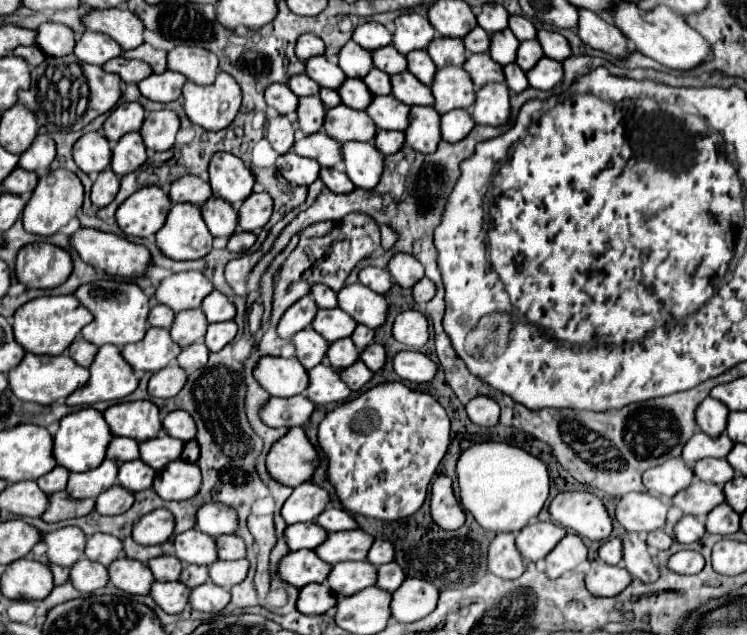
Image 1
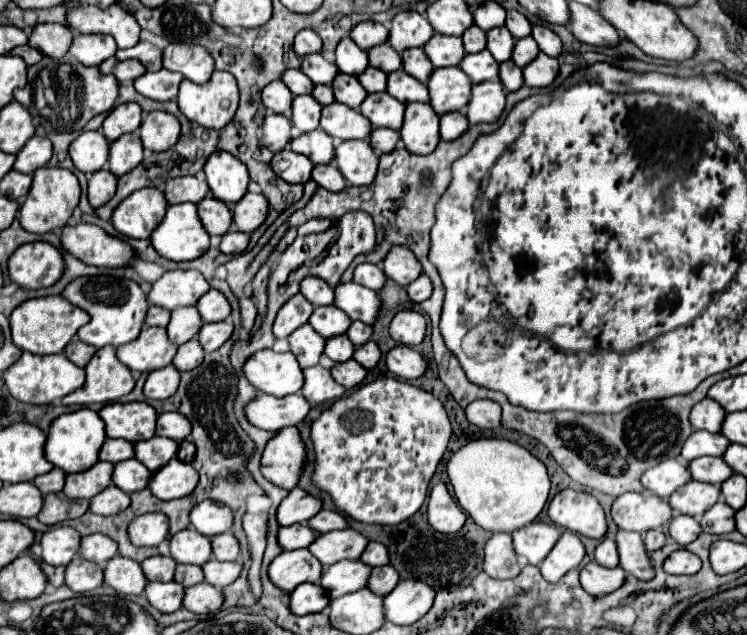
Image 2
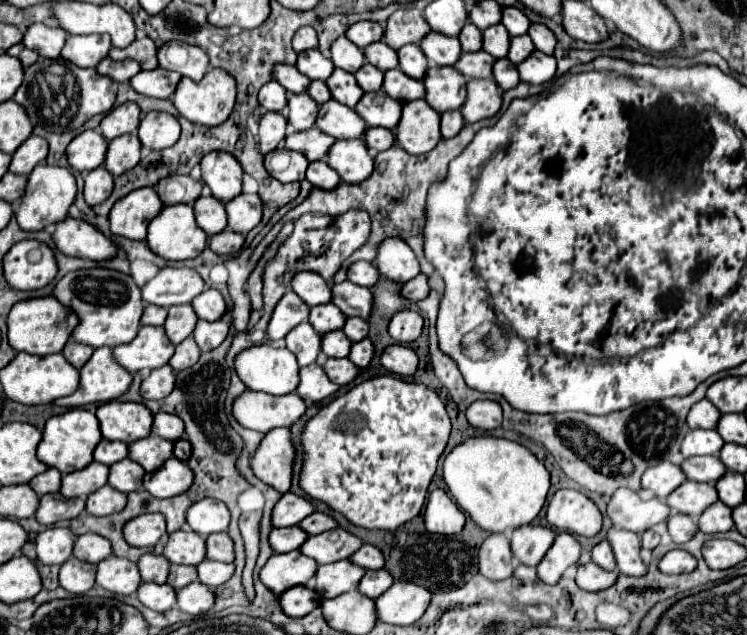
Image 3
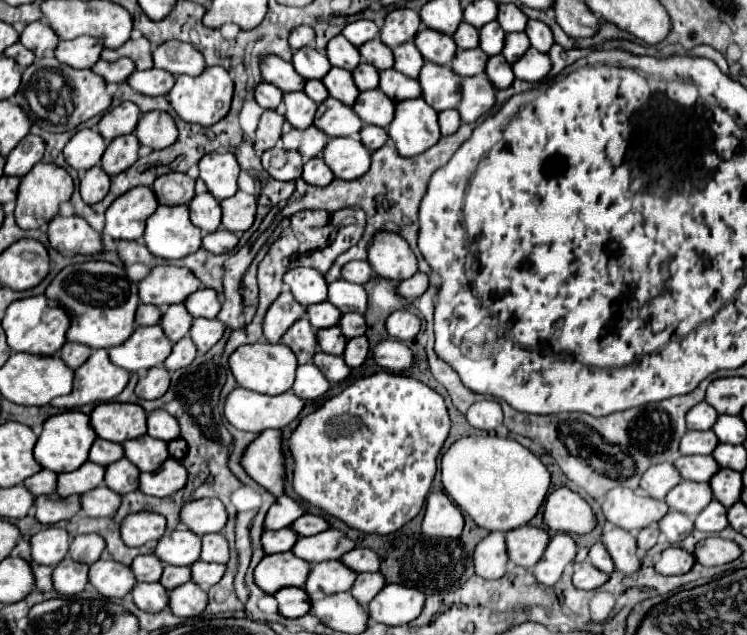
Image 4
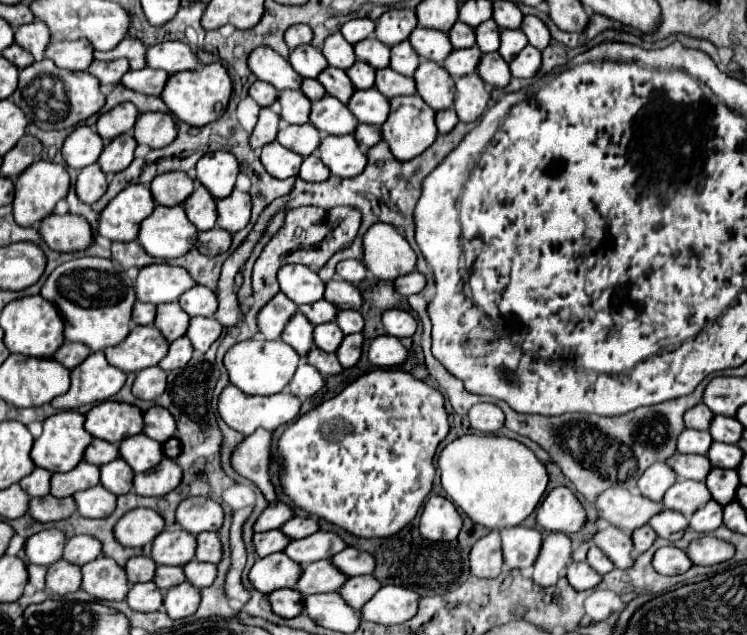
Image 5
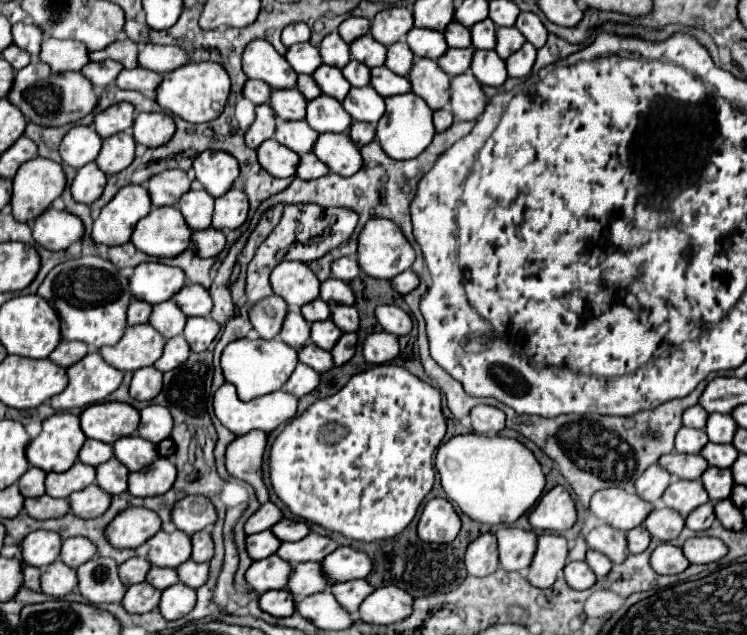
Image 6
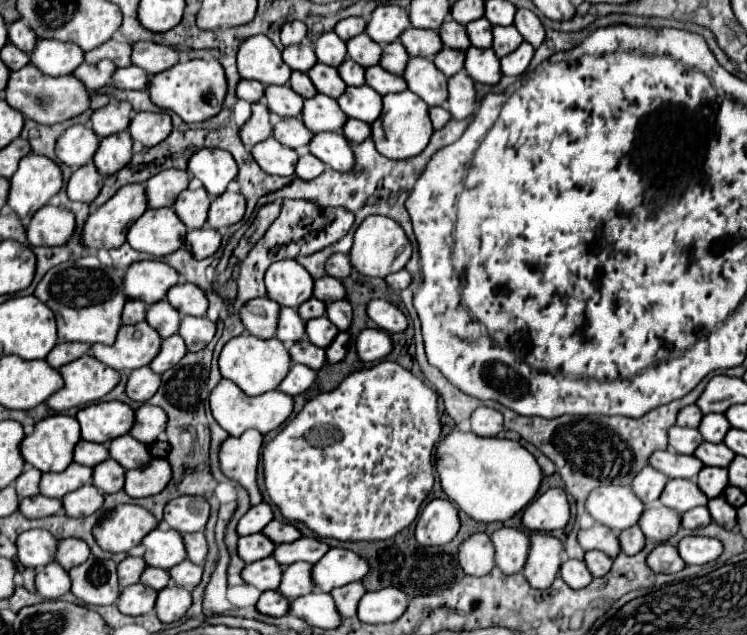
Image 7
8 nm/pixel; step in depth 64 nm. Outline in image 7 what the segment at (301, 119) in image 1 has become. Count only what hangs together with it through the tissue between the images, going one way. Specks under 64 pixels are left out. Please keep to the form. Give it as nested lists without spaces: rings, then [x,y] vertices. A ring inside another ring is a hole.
[[[288,84],[284,86],[268,86],[266,88],[266,104],[270,112],[274,112],[280,118],[288,116],[300,116],[304,98],[298,96]]]

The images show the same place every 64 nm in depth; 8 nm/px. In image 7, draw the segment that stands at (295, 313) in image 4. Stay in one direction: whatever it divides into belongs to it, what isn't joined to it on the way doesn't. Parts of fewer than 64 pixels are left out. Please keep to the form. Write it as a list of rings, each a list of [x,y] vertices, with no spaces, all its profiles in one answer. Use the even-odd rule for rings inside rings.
[[[262,296],[262,298],[250,300],[242,308],[240,318],[252,336],[274,338],[276,326],[278,326],[278,312],[280,312],[280,306],[268,296]]]

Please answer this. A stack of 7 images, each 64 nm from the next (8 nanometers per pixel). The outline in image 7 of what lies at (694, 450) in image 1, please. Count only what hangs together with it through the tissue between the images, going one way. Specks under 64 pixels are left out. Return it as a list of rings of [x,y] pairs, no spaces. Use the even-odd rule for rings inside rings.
[[[670,428],[670,448],[674,448],[680,454],[694,454],[698,444],[702,442],[702,434],[694,428]]]

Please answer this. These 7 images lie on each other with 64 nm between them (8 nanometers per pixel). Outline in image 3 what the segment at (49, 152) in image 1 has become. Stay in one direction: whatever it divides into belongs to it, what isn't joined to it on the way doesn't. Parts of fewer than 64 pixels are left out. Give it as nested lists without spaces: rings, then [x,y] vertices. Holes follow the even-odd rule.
[[[30,136],[12,156],[12,164],[10,164],[10,172],[14,174],[24,174],[28,176],[34,166],[38,166],[40,162],[44,162],[48,156],[48,142],[40,136]]]

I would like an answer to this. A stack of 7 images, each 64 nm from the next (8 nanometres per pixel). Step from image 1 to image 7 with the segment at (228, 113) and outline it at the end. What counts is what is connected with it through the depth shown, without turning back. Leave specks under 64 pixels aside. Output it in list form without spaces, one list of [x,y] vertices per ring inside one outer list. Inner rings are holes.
[[[188,60],[178,62],[174,68],[168,68],[160,74],[154,74],[148,90],[152,102],[158,108],[176,112],[184,122],[204,122],[222,110],[228,82],[224,76],[224,68],[218,60]]]

